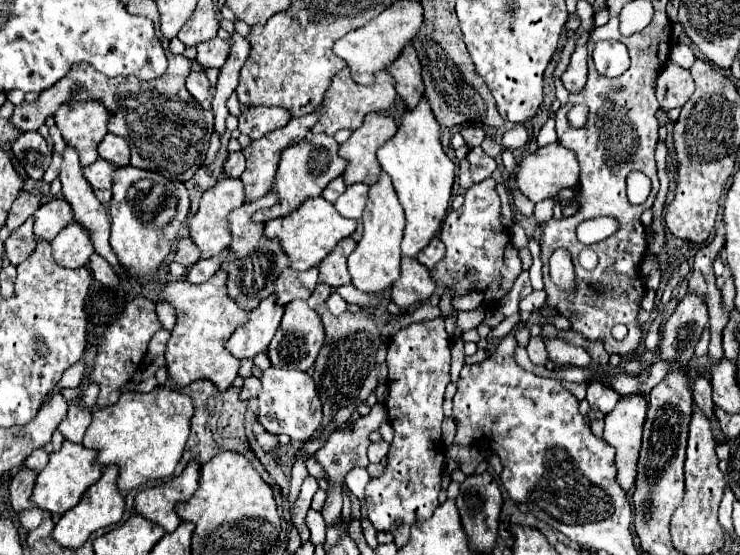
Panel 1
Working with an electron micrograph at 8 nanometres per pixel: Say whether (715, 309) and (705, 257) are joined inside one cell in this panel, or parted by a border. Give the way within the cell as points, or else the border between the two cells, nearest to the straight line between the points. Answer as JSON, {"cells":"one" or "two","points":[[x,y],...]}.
{"cells":"one","points":[[710,283]]}

